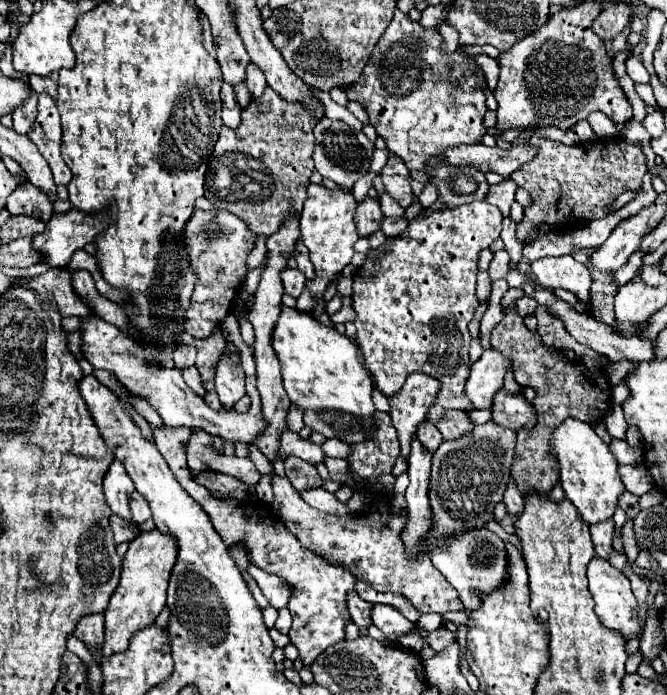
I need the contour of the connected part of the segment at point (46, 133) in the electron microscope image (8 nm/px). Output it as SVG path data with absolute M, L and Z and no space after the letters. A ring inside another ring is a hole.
M39 95L39 115L33 125L33 131L29 131L29 139L37 145L39 153L47 159L53 179L57 185L67 185L73 177L67 163L61 157L61 123L59 123L59 111L55 101L49 95Z

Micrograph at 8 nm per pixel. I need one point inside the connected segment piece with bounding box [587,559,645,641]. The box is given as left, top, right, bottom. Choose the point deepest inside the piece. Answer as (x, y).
(615, 604)

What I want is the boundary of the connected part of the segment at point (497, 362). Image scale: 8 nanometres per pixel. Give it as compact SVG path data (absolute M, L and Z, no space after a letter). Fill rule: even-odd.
M485 349L481 359L473 363L471 377L465 387L475 409L489 409L493 405L493 397L503 389L503 377L511 369L511 357Z

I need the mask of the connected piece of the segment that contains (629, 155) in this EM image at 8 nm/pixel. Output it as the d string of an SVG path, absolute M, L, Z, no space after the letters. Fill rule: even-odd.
M537 137L529 139L539 147L537 159L517 169L511 179L529 191L533 205L525 209L523 221L517 225L517 239L527 245L535 237L559 229L561 221L575 223L579 219L603 219L607 217L607 207L627 189L641 189L641 179L647 171L645 153L639 145L627 143L621 137L605 139L599 143L581 143L567 147L563 143ZM559 221L559 223L553 223Z

